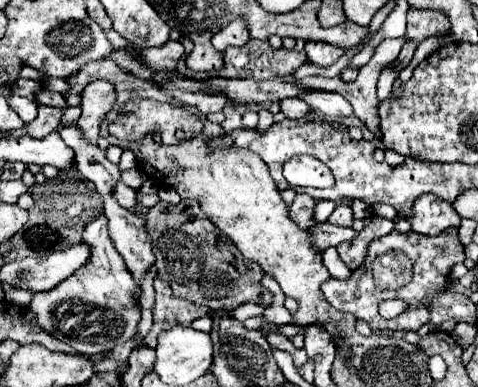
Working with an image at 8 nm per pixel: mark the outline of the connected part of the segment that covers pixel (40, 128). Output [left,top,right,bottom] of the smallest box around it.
[23,105,61,137]

